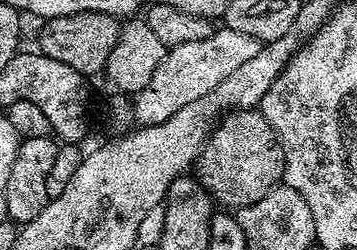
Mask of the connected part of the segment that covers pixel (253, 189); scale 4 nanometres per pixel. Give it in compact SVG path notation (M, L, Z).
M259 108L238 109L229 112L208 134L208 140L194 162L194 169L199 174L200 185L217 206L239 211L250 203L258 203L262 195L283 182L284 152L276 132Z

